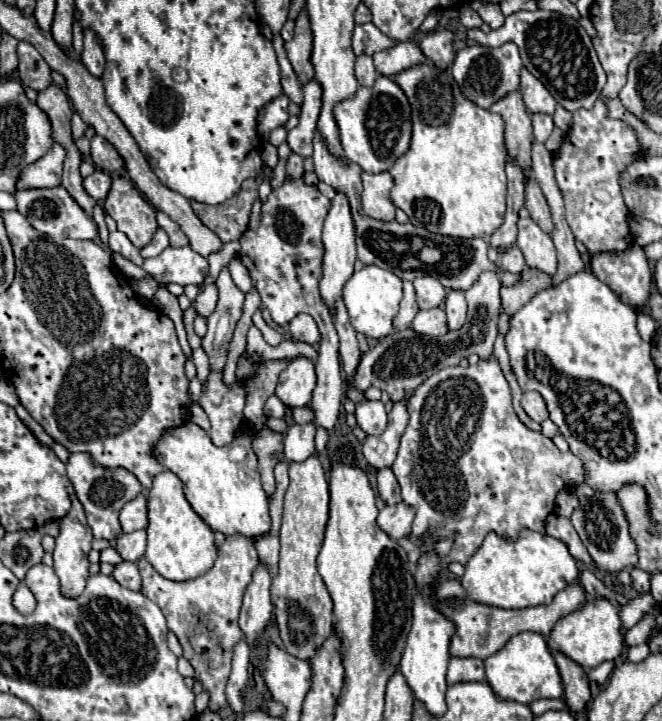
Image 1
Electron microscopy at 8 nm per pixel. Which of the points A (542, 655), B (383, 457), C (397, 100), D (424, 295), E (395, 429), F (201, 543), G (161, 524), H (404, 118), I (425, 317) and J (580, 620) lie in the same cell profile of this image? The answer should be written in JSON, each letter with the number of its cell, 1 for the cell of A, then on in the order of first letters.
{"A":1,"B":2,"C":3,"D":4,"E":2,"F":5,"G":5,"H":3,"I":6,"J":7}

